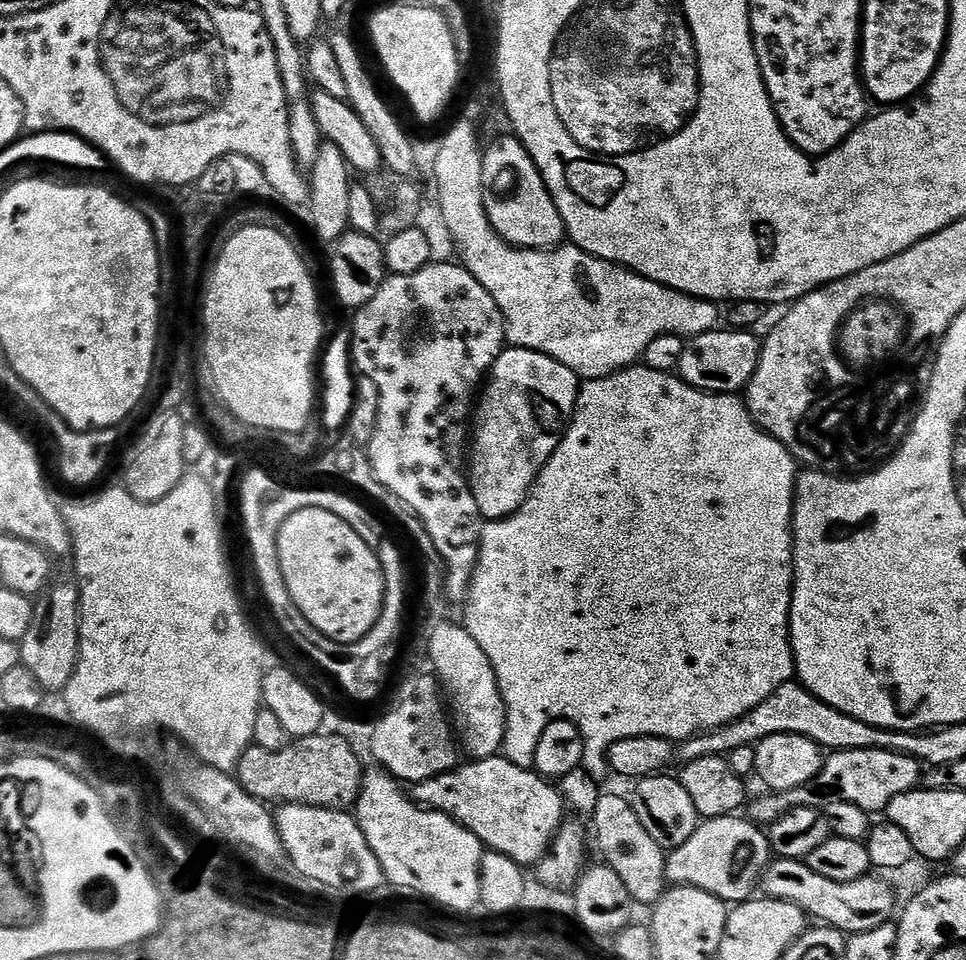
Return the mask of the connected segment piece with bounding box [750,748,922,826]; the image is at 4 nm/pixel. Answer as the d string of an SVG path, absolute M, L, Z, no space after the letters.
M881 748L832 752L825 759L824 765L820 767L820 773L816 775L814 786L795 788L789 792L764 794L768 796L762 797L753 806L750 816L757 825L767 825L784 813L789 812L791 808L813 807L814 802L820 796L820 792L829 801L845 800L861 807L869 814L883 813L891 800L898 798L898 794L913 791L921 783L921 780L922 765L920 761L902 752L891 752Z

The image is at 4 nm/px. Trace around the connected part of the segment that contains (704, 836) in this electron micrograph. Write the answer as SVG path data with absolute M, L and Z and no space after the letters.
M733 814L704 820L682 846L671 849L667 853L667 883L706 890L732 906L749 899L757 891L774 853L769 837L765 833L763 836L760 833L763 831L751 819L740 818Z

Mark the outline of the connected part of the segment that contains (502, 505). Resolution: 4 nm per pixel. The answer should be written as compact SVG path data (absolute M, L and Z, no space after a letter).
M508 346L492 363L492 370L478 396L478 407L474 412L474 435L470 440L470 483L474 502L478 502L478 510L485 521L505 520L522 507L537 474L555 454L576 414L581 383L574 370L534 350Z

